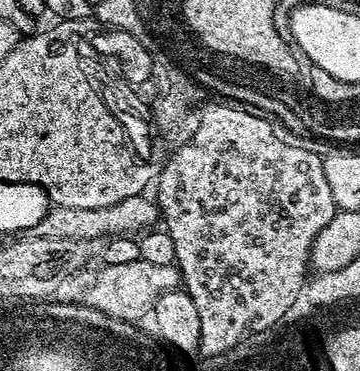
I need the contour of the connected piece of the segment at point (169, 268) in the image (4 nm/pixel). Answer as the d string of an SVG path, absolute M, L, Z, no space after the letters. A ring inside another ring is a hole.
M143 259L125 264L102 265L91 284L91 296L87 303L91 307L105 312L110 318L123 319L129 324L135 323L155 307L156 300L170 290L176 289L181 282L181 275L174 263L155 265Z

